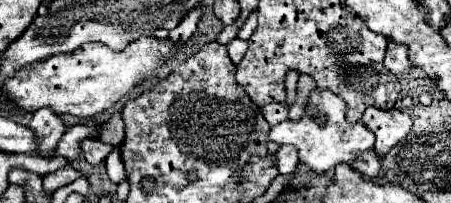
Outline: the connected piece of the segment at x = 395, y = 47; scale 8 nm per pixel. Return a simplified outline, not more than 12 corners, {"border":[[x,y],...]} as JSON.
{"border":[[387,46],[383,62],[395,76],[411,70],[407,46]]}

